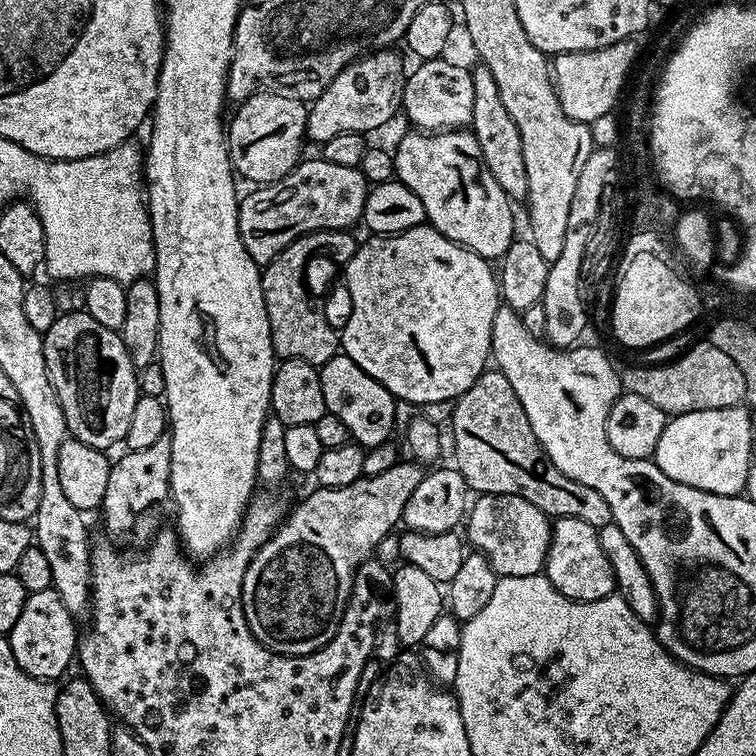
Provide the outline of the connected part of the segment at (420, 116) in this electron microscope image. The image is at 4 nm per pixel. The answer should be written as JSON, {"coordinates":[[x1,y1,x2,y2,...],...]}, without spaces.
{"coordinates":[[437,58,417,63,417,68,407,73,402,97,403,115,408,115,409,125,425,132,450,132,464,130,472,123,474,114,474,82,466,67,452,60]]}

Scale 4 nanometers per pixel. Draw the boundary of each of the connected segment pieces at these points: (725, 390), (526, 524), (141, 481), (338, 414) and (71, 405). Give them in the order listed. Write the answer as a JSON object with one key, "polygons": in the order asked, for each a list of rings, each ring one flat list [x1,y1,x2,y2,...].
{"polygons":[[[701,339,689,352,681,354,669,364,656,364,653,368,628,368,620,372,620,382,625,392,638,394,646,402,654,402,658,410,672,416,681,416,698,410,722,410,735,408,745,403,749,377,739,368,739,363,725,351]],[[480,494,466,512,467,543,494,566,497,577,541,575,552,541,552,526,547,514,521,496]],[[164,435,146,446,146,450,138,450,124,454,120,461,115,461,110,470,110,482,106,482,106,498,102,505,104,524,112,532,128,532,136,524,136,519,143,512,151,510,155,504,167,501,170,496,170,462,172,461,172,437]],[[337,354,324,364,319,365,322,378,322,398,326,398,327,415,333,416,346,431,351,439,367,450,379,444,389,443,393,439,392,428,397,427,395,408,397,399,386,390,358,362,348,356]],[[86,311,66,312,57,315,54,326,50,326,50,330,43,333,43,338,46,370,58,394,58,402,62,402,62,414,66,414,69,433,91,448,108,450,111,444,119,445,126,430,130,430,134,402,138,402,141,396,138,369,132,364,128,348,124,345,119,331,102,326,102,322,94,322,94,318,90,318]]]}

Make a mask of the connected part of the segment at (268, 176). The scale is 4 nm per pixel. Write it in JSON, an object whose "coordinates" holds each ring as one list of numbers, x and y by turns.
{"coordinates":[[256,92,239,105,240,108,226,124,226,139,228,142,228,157,232,163,233,173,237,177,245,176,256,186,273,184,296,169,302,159,304,144,308,135,308,108,305,101,286,98,273,92]]}

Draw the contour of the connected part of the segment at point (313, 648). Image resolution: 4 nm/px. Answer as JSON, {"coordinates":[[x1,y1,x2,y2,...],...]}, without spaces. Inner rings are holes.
{"coordinates":[[397,462,394,466,390,466,390,470,382,470,382,474,363,475,359,480,350,482,350,486,342,486,341,488,313,487,313,492,293,512,291,509,287,513,286,519,281,523,280,527,273,531,270,539,254,554,254,558,250,562,242,582,244,621,250,626,254,638,259,644,269,648,271,652,277,652,283,656,305,656,311,652,317,652,320,648,324,648,326,642,330,642,330,638,336,636,336,631,342,620,343,612,346,610,347,602,352,598,352,585,355,584,356,573,361,567,360,560,366,559,368,555,371,557,377,551,380,540,386,539,393,531,394,528,392,527,395,524,399,525,403,521,406,502,410,498,410,494,414,494,414,490,418,487,418,482,422,482,425,469,415,462,407,463]]}

